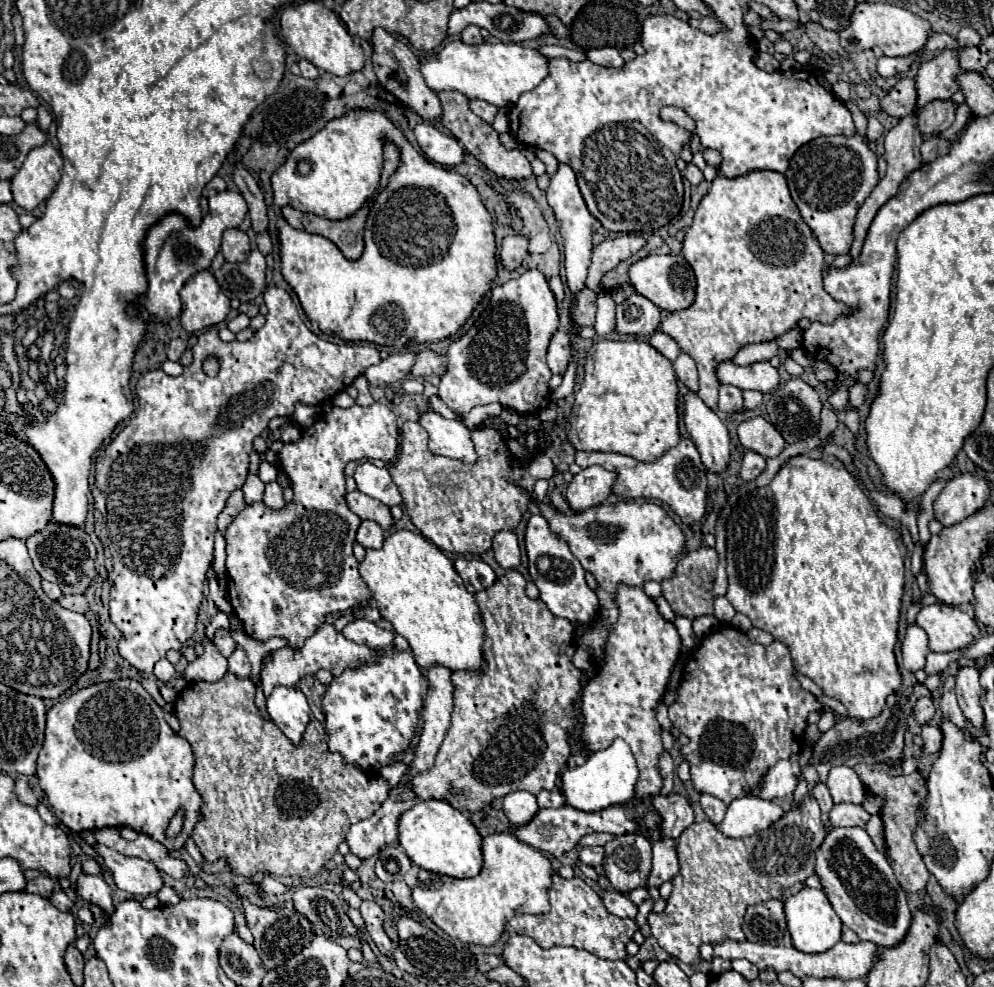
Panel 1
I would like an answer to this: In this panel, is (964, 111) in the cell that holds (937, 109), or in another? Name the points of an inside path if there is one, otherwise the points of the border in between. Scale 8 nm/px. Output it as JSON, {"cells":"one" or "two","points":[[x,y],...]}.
{"cells":"two","points":[[935,136],[936,134],[945,132],[946,130],[948,130],[948,128],[950,128],[950,126],[952,126],[955,120],[955,113],[958,107]]}

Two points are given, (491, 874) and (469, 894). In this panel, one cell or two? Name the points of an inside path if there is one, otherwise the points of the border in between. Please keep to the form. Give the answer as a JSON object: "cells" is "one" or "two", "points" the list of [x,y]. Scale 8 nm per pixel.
{"cells":"one","points":[[481,884]]}

